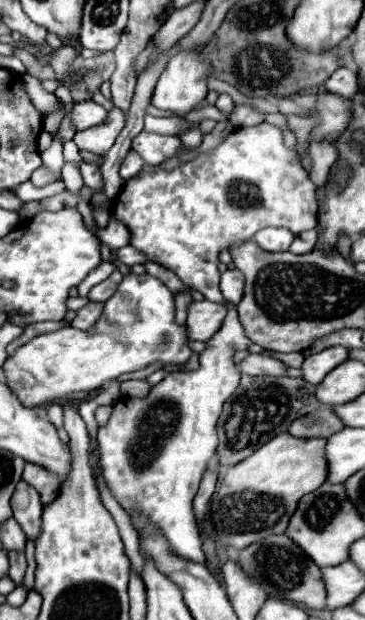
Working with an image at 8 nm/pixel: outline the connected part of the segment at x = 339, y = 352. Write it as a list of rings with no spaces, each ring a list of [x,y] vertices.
[[[327,347],[317,355],[311,355],[303,361],[301,369],[303,369],[303,379],[317,385],[325,379],[325,375],[329,371],[333,371],[337,365],[341,365],[343,361],[349,359],[349,349],[345,347]]]

